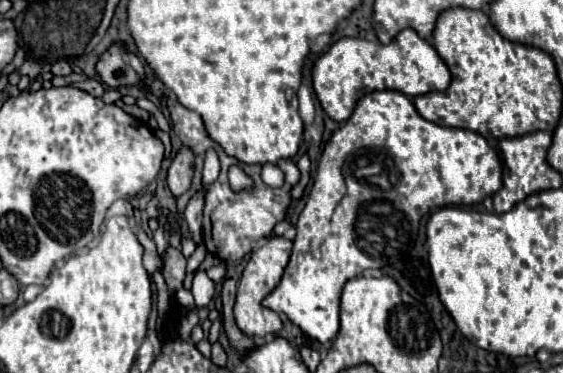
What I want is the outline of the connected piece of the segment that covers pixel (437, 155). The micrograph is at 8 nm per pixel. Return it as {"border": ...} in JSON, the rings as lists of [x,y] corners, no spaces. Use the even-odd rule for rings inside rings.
{"border":[[[375,90],[365,94],[357,102],[351,118],[333,132],[323,148],[315,184],[297,220],[291,260],[279,286],[263,300],[263,306],[283,312],[313,340],[333,340],[339,332],[339,298],[347,280],[371,268],[371,260],[381,262],[379,268],[383,268],[401,260],[403,254],[409,254],[415,244],[421,216],[435,206],[471,206],[485,196],[495,194],[501,186],[501,160],[481,134],[437,126],[421,118],[413,102],[397,90]]]}

